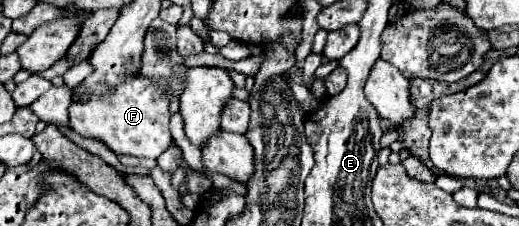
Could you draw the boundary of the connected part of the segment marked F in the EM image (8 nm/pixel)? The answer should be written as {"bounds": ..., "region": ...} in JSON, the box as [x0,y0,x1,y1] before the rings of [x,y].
{"bounds":[69,74,171,160],"region":[[[141,74],[115,88],[97,86],[87,102],[71,102],[69,128],[83,138],[103,142],[117,156],[157,160],[171,146],[167,90],[159,80]]]}

